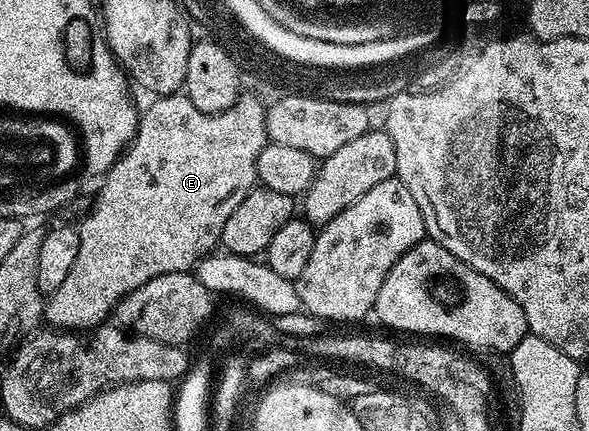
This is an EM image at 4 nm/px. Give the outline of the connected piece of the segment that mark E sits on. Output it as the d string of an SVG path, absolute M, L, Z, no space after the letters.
M182 92L159 95L152 101L155 102L147 110L145 108L142 110L139 125L135 129L135 138L123 150L123 156L116 161L115 166L102 178L103 186L100 187L99 194L95 197L95 206L88 211L87 218L83 222L78 222L79 246L77 247L77 259L73 259L73 267L69 267L69 275L65 275L61 287L57 287L46 298L43 315L46 324L51 324L48 326L54 327L56 330L94 330L114 314L115 307L120 299L133 291L137 291L137 287L149 283L149 279L157 279L157 275L186 273L194 270L199 262L220 244L219 236L225 227L225 222L229 220L229 215L233 215L233 211L237 211L241 199L245 199L245 195L249 195L251 190L256 188L255 164L257 163L257 155L261 155L263 148L269 143L267 139L267 110L264 102L258 96L240 96L239 100L233 103L233 107L229 107L224 113L197 111L197 107L193 107L193 103Z

